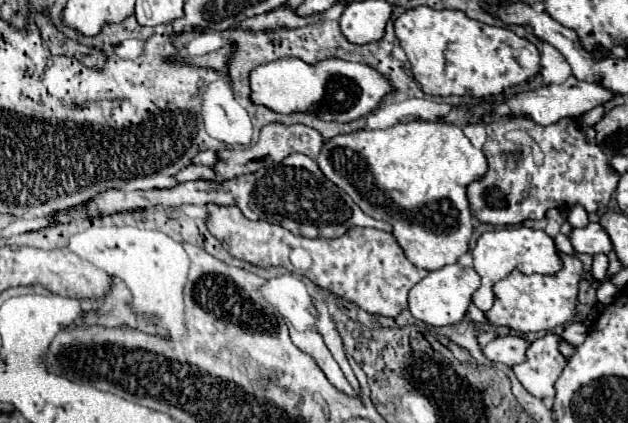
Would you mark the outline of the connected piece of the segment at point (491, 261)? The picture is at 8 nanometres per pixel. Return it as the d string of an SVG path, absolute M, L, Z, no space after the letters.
M511 226L511 228L501 228L501 230L491 230L483 232L471 250L473 256L473 268L481 276L481 286L473 294L473 304L479 310L489 310L493 306L495 294L493 294L493 284L509 276L513 270L521 270L523 274L555 274L561 268L561 258L557 254L553 238L543 232L543 230L531 230L525 226Z

